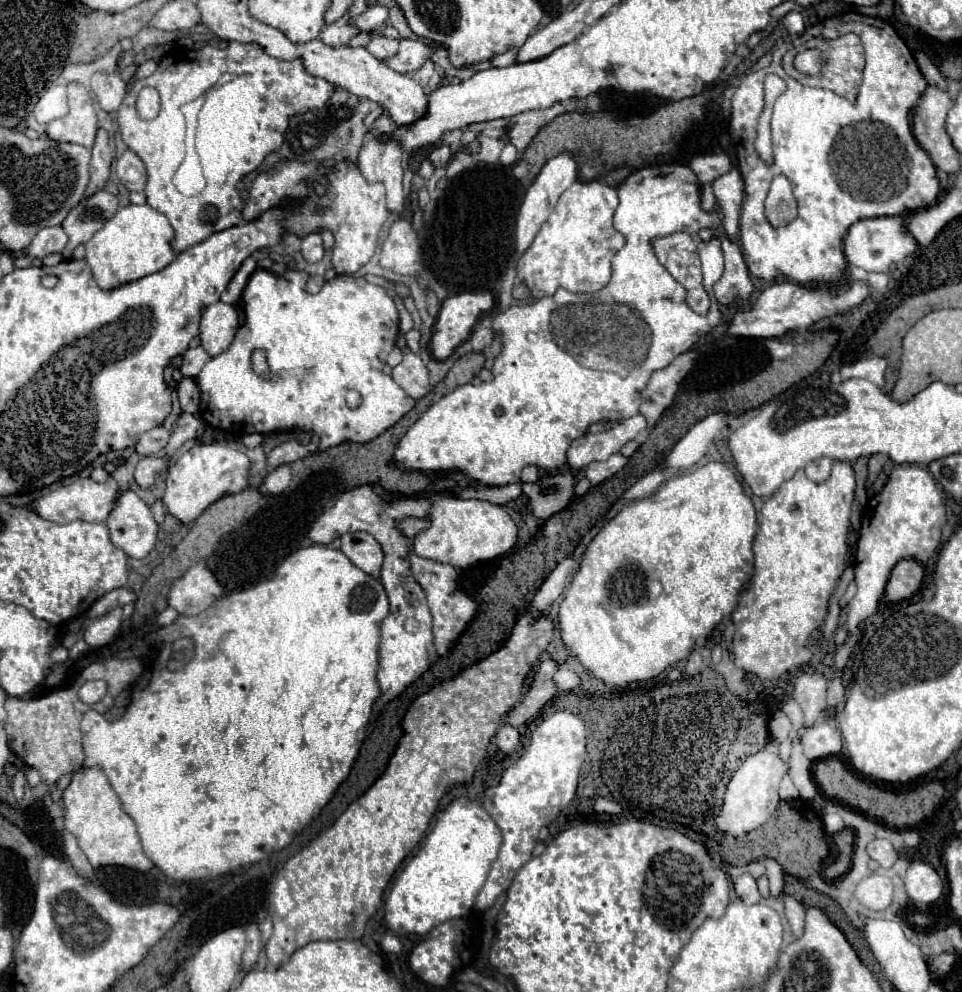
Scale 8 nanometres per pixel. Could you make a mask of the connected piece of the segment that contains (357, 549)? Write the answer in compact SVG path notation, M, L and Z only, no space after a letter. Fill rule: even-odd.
M347 533L339 537L341 551L365 573L379 577L381 563L383 563L383 551L381 545L369 535L369 533Z

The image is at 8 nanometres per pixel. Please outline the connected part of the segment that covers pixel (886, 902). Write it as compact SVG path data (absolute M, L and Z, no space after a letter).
M873 873L857 885L855 897L859 899L859 903L863 907L867 907L871 911L883 911L891 905L893 883L889 877L881 875L881 873Z

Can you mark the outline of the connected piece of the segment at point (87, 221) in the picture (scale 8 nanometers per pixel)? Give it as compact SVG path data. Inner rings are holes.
M97 191L95 195L83 199L77 207L73 207L67 219L61 223L63 231L69 237L67 247L63 249L63 257L71 259L73 249L81 243L87 243L91 235L99 231L99 227L103 227L103 223L111 219L111 215L115 215L117 209L119 209L117 197L107 191Z

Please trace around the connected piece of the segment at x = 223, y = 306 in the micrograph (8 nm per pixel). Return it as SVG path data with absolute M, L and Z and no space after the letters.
M221 301L209 305L203 311L203 317L199 323L199 331L201 331L199 337L201 337L203 349L211 357L223 353L233 341L237 329L239 329L239 319L237 319L237 311L231 305Z

